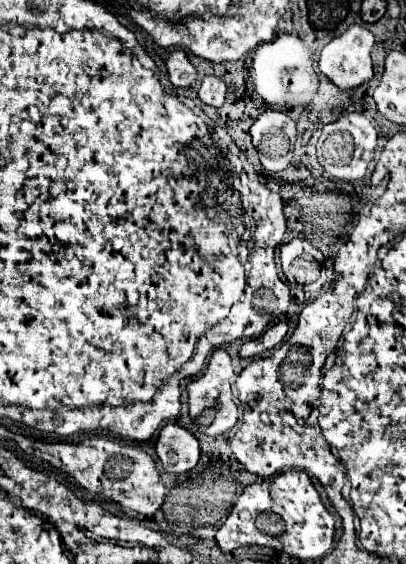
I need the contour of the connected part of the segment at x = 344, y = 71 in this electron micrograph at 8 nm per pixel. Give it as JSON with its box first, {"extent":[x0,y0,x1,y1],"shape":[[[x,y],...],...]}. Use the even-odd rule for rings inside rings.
{"extent":[318,26,374,90],"shape":[[[350,26],[342,36],[334,38],[330,44],[324,46],[324,50],[320,54],[318,68],[340,90],[360,88],[364,84],[368,84],[372,80],[372,76],[374,76],[374,72],[372,72],[372,58],[370,58],[372,46],[374,46],[374,36],[372,36],[372,32],[368,28],[364,28],[364,26]]]}

